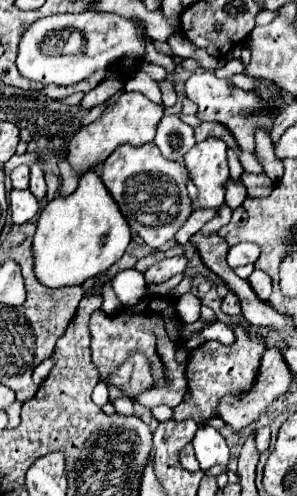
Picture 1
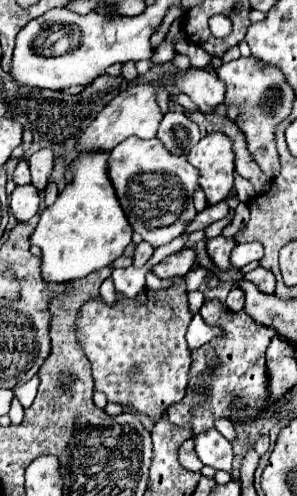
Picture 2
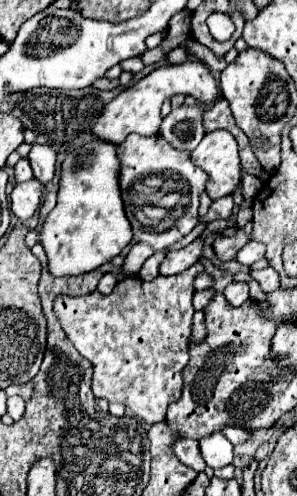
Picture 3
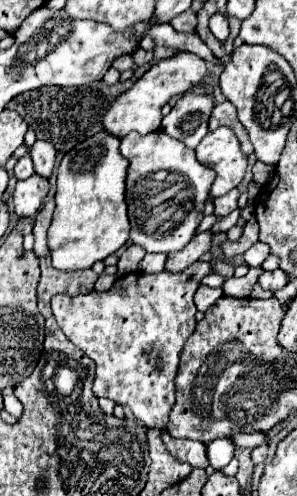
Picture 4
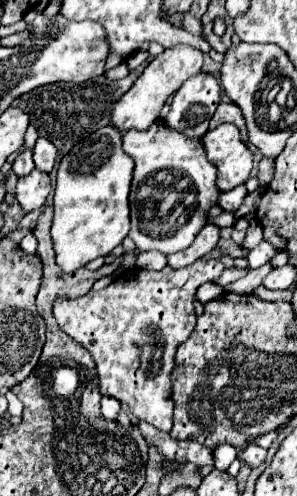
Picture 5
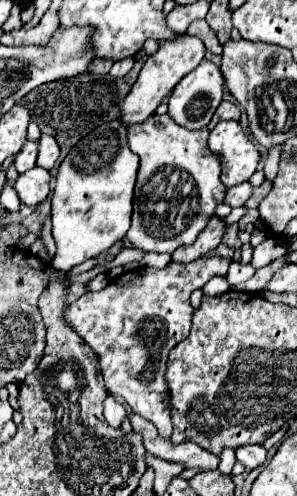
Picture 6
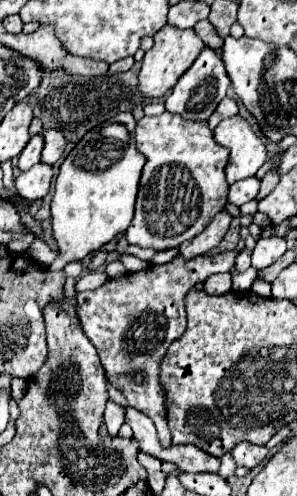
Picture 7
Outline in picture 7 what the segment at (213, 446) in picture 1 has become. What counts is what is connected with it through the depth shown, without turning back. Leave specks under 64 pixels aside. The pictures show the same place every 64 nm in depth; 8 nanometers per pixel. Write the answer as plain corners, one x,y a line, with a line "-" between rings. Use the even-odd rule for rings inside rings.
226,452
220,460
222,460
222,466
220,466
218,474
220,474
220,476
224,476
226,480
228,480
228,478
232,478
232,476
234,476
234,470
236,470
236,462
232,460
232,454
230,454
230,452

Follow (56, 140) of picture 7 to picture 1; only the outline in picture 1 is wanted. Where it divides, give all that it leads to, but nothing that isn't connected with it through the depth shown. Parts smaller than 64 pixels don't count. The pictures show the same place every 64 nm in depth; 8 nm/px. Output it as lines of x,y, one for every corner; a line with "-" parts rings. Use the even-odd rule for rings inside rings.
42,158
34,166
30,166
30,192
36,196
38,202
44,200
46,196
46,182
44,182
44,164

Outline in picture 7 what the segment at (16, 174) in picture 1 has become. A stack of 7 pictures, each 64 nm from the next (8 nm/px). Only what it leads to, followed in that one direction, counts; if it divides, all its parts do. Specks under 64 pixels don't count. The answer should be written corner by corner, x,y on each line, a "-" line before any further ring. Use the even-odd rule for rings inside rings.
32,136
30,142
26,144
26,148
20,152
18,156
18,168
24,172
28,168
32,168
36,162
40,162
40,152
44,148
44,140
42,136

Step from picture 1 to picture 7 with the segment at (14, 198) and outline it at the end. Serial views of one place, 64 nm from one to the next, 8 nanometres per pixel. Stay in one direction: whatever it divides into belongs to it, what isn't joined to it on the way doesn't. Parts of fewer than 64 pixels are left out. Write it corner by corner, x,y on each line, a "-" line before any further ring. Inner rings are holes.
36,164
32,166
30,170
22,172
18,178
16,178
16,190
20,194
20,198
28,200
28,202
36,202
36,200
42,200
46,194
48,194
48,188
50,188
50,180
52,180
52,166
48,164

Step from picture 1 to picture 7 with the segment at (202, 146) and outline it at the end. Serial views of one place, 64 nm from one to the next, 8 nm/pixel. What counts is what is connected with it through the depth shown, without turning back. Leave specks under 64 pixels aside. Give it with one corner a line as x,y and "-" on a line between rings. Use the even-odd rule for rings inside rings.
240,116
222,120
214,128
214,140
230,150
226,164
228,184
254,176
256,170
266,162
266,146
262,138
256,136
248,122

